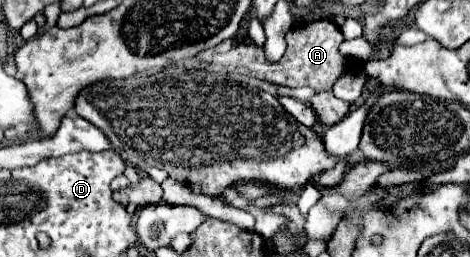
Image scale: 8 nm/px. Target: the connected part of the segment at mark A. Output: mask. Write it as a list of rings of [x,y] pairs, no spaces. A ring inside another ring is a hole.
[[[318,19],[318,21],[312,21],[312,23],[302,23],[302,25],[288,31],[288,35],[286,35],[288,49],[286,49],[284,57],[276,63],[266,59],[264,47],[258,47],[248,39],[238,41],[228,51],[214,53],[212,63],[222,67],[226,73],[232,73],[232,75],[238,75],[238,77],[244,77],[244,79],[268,81],[268,83],[286,85],[286,87],[292,87],[292,89],[294,87],[312,87],[316,91],[316,95],[310,99],[310,107],[314,109],[318,121],[322,125],[330,127],[338,121],[342,121],[350,111],[350,103],[342,101],[342,99],[336,99],[336,95],[332,93],[334,83],[342,75],[360,69],[354,59],[340,53],[338,47],[340,47],[342,41],[344,41],[344,37],[342,37],[340,29],[336,27],[336,23],[332,23],[328,19]]]

